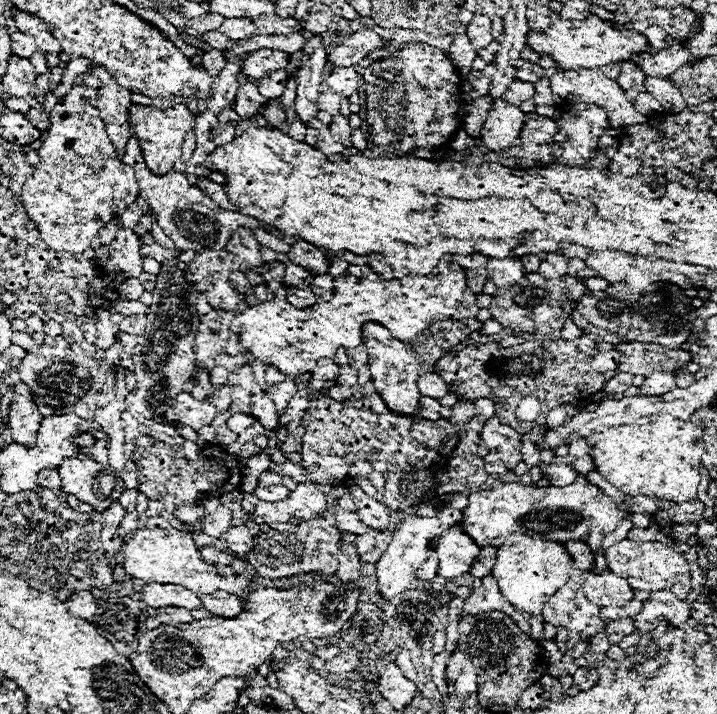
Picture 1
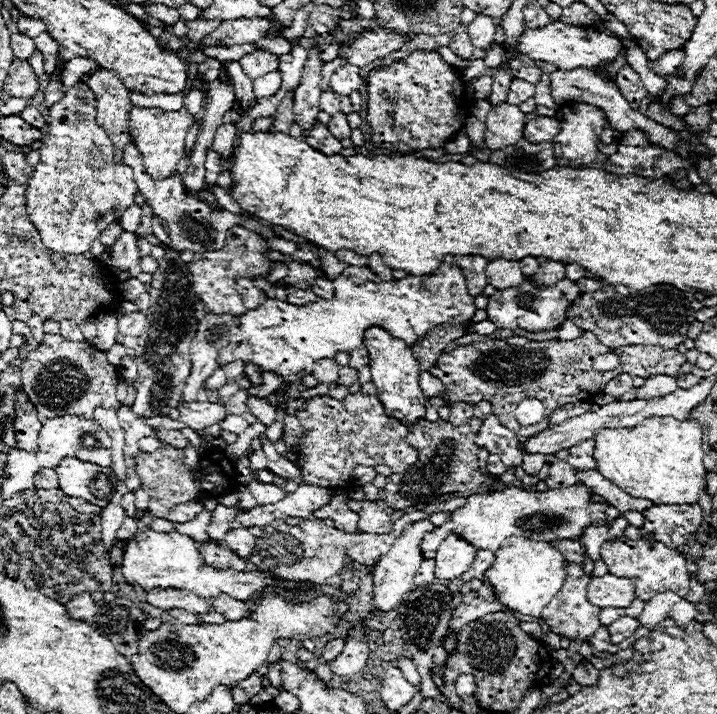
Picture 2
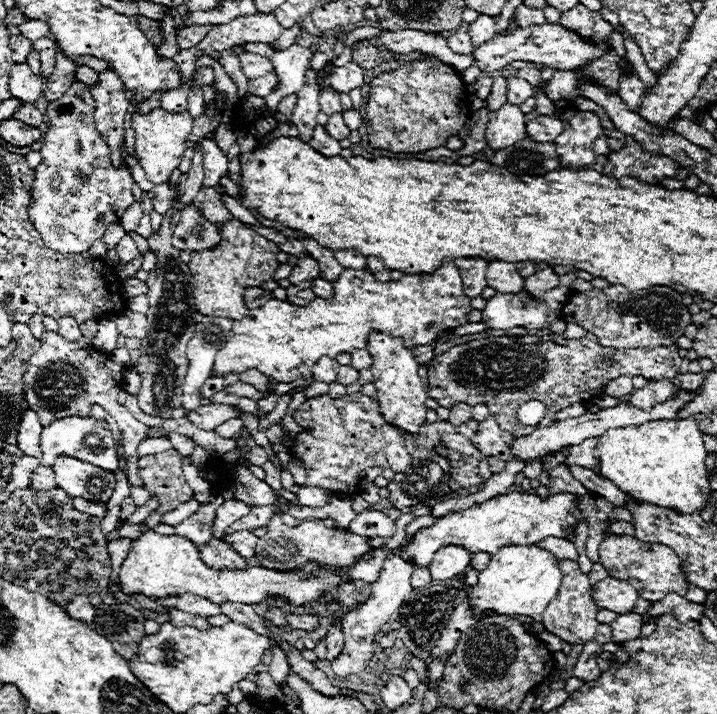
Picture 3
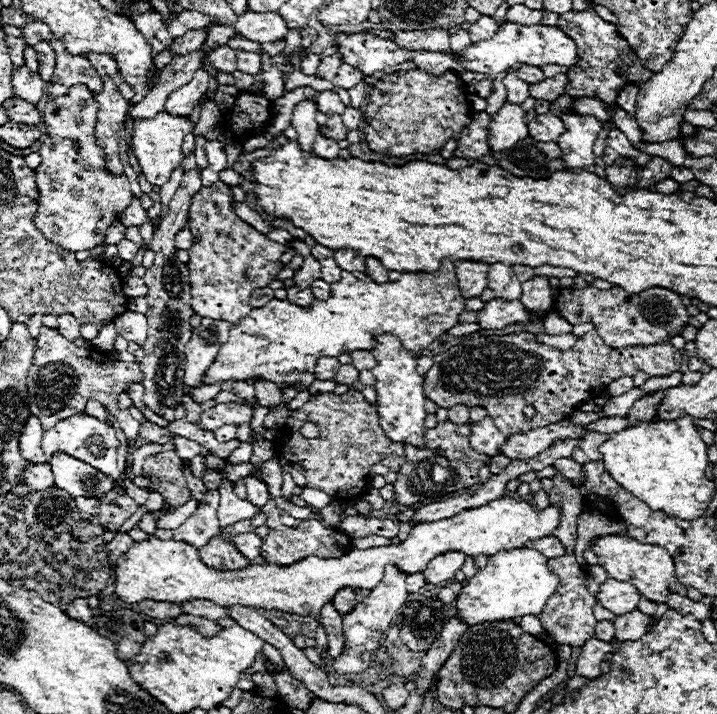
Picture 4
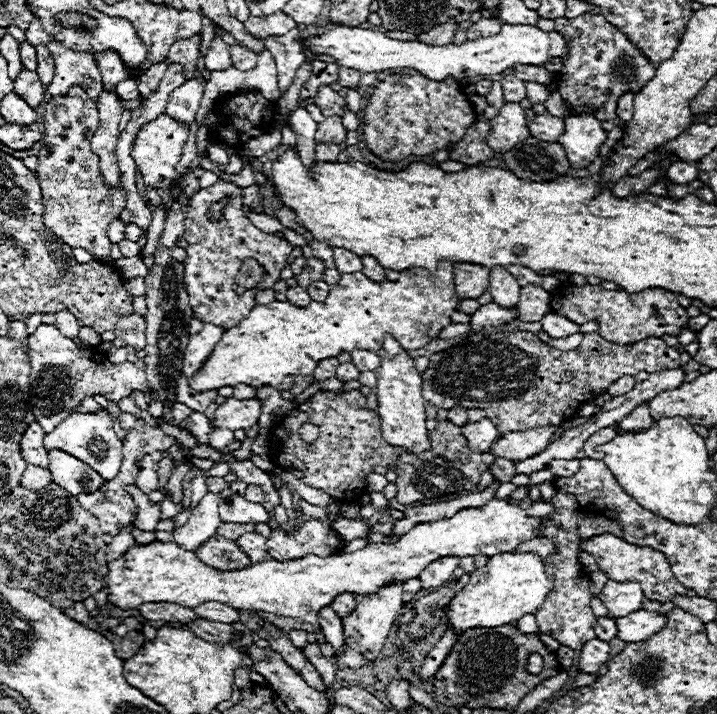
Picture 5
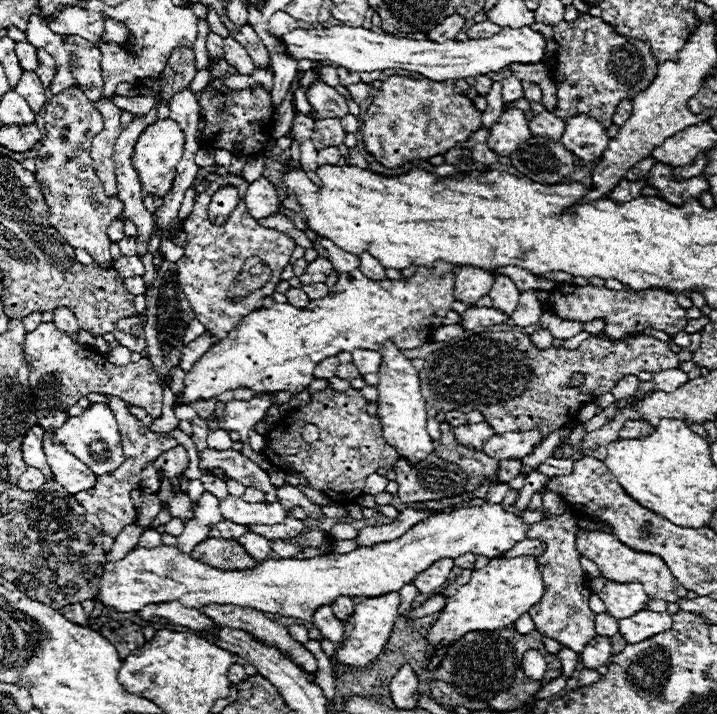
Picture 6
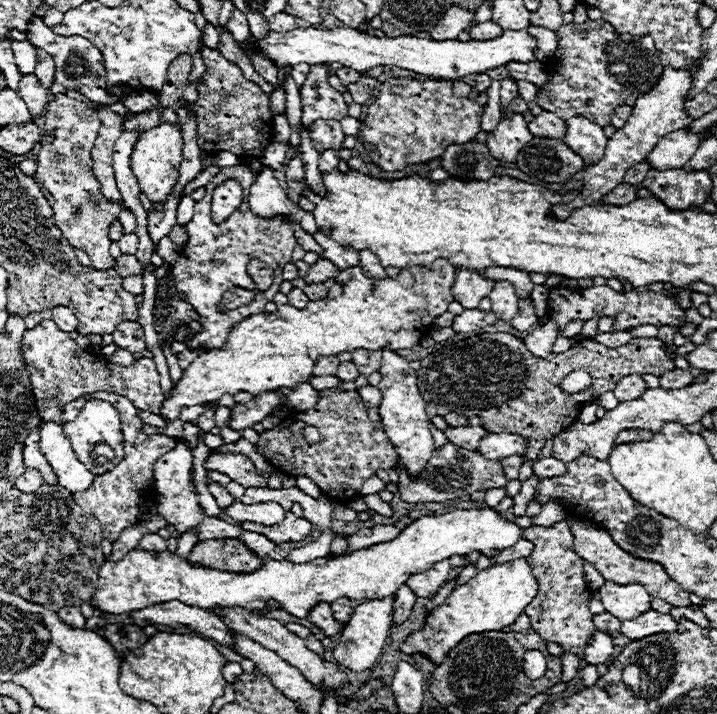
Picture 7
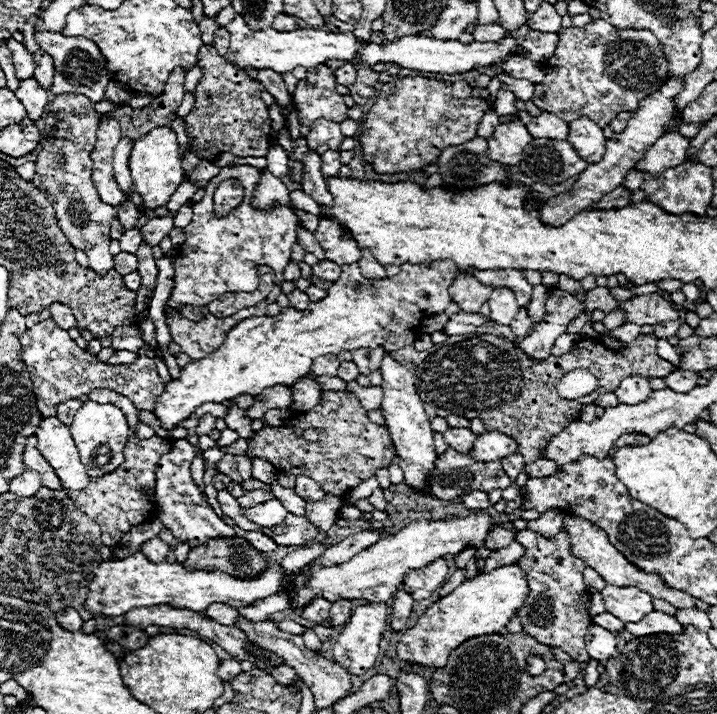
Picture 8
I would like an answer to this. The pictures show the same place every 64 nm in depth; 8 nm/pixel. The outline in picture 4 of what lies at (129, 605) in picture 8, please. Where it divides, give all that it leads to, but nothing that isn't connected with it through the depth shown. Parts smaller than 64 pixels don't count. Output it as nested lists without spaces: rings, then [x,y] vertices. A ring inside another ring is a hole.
[[[496,498],[480,508],[470,508],[470,510],[462,510],[460,514],[452,516],[452,518],[444,518],[444,520],[436,520],[436,522],[426,522],[426,524],[416,524],[410,532],[408,538],[402,540],[400,544],[390,544],[390,546],[372,546],[368,550],[352,550],[346,556],[340,558],[316,558],[316,556],[308,556],[296,564],[290,566],[278,566],[278,564],[256,564],[256,566],[248,566],[242,570],[214,570],[208,568],[200,556],[198,550],[188,546],[186,542],[176,542],[176,540],[160,540],[156,536],[150,536],[144,542],[134,542],[128,552],[124,556],[118,558],[114,574],[116,574],[116,596],[126,602],[126,604],[136,604],[142,600],[156,600],[156,602],[174,602],[174,604],[182,604],[186,600],[210,600],[216,602],[220,606],[248,606],[248,608],[266,608],[266,610],[280,610],[280,612],[288,612],[288,614],[298,614],[298,616],[308,616],[318,620],[320,608],[324,604],[328,604],[334,594],[342,588],[362,588],[362,590],[372,590],[380,584],[384,570],[388,564],[394,564],[398,570],[410,574],[422,572],[426,568],[426,564],[436,558],[438,554],[446,554],[446,552],[462,552],[466,556],[492,556],[500,550],[514,550],[520,548],[524,542],[532,540],[532,538],[544,538],[548,534],[552,534],[552,530],[558,526],[560,522],[560,512],[556,506],[548,506],[544,512],[536,512],[528,502],[520,500],[520,498]]]

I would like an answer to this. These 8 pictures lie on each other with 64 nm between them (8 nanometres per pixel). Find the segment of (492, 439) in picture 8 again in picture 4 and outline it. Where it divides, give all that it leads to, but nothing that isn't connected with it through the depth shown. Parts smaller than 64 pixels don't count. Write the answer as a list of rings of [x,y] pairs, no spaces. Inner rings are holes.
[[[562,420],[558,424],[534,428],[524,434],[512,434],[512,438],[508,436],[508,440],[500,446],[500,452],[510,460],[532,458],[532,456],[548,450],[548,446],[552,446],[554,440],[578,438],[580,432],[582,432],[582,426],[574,426],[570,420]]]

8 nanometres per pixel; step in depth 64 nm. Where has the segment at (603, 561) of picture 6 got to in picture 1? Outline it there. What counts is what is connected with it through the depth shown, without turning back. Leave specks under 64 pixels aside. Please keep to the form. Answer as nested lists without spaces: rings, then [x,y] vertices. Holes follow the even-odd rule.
[[[624,538],[606,548],[602,554],[608,564],[608,570],[628,578],[634,598],[642,602],[647,601],[658,590],[672,590],[678,598],[686,598],[686,594],[690,592],[690,564],[682,558],[680,552],[672,550],[662,542],[636,542]]]

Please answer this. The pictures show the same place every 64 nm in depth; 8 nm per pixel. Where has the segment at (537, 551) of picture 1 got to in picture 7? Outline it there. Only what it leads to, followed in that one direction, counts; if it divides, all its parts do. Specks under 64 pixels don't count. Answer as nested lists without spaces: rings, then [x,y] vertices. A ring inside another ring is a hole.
[[[526,558],[480,570],[468,584],[458,586],[444,600],[444,604],[436,606],[430,614],[426,614],[424,626],[406,638],[404,642],[406,646],[402,646],[402,652],[422,654],[428,660],[432,660],[436,666],[440,666],[446,660],[448,652],[468,634],[492,632],[510,626],[524,612],[526,604],[536,596],[536,592],[538,592],[538,584],[532,578]]]

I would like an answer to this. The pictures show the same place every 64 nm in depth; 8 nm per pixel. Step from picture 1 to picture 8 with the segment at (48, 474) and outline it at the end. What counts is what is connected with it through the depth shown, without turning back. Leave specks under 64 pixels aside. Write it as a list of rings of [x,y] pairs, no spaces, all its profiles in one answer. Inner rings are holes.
[[[24,470],[24,474],[20,474],[20,476],[16,476],[16,478],[12,478],[10,480],[10,492],[14,492],[14,494],[18,494],[18,496],[22,496],[22,498],[26,498],[26,496],[32,496],[32,494],[36,494],[40,488],[38,488],[38,472],[34,472],[34,470]]]

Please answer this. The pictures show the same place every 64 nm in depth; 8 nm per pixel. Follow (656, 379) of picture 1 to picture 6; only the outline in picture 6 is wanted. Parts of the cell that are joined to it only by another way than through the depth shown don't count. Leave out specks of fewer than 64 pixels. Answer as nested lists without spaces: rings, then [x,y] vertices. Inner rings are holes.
[[[626,422],[624,428],[620,430],[620,440],[628,440],[628,438],[642,438],[642,436],[650,436],[654,432],[652,426],[648,426],[646,422]]]

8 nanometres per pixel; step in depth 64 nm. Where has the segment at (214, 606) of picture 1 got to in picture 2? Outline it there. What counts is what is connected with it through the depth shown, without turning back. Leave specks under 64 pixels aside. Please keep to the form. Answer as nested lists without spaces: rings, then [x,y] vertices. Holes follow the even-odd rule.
[[[222,594],[220,598],[214,598],[214,600],[208,600],[212,602],[212,606],[216,606],[216,612],[222,614],[226,620],[242,620],[242,618],[248,618],[252,612],[250,612],[250,602],[236,602],[234,598],[228,598],[226,594]]]

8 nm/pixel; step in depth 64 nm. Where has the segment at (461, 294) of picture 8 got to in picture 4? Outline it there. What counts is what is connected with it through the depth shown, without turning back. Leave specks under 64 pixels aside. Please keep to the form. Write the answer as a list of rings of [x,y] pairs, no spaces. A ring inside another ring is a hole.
[[[458,260],[454,262],[456,278],[464,298],[476,298],[488,288],[488,266],[482,262]]]

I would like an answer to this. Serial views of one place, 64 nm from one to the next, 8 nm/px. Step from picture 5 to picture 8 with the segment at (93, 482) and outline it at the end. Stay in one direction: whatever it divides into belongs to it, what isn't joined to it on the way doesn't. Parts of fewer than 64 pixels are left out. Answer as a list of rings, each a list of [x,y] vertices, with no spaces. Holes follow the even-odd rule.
[[[56,416],[42,418],[36,428],[36,438],[40,454],[48,458],[66,490],[82,490],[88,486],[90,476],[80,462],[78,448],[68,432],[68,426],[64,426]]]

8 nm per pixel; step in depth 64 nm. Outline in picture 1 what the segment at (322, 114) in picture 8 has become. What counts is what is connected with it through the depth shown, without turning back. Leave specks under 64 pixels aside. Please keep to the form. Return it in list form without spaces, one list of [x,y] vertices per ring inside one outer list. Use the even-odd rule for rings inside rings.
[[[332,90],[322,92],[318,98],[318,110],[324,110],[328,114],[338,114],[340,112],[340,100],[342,100],[342,96],[332,92]]]

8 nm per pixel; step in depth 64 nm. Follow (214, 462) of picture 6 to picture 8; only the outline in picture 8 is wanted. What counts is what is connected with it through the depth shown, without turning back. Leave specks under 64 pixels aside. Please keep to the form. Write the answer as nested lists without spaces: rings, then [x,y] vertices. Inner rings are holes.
[[[226,454],[226,456],[218,462],[216,470],[218,470],[220,474],[226,474],[230,480],[234,480],[234,482],[238,482],[238,484],[252,478],[252,474],[250,474],[252,462],[250,462],[246,456]]]

